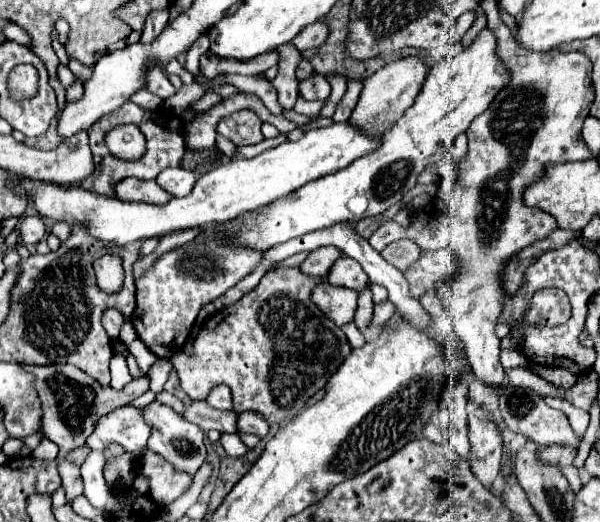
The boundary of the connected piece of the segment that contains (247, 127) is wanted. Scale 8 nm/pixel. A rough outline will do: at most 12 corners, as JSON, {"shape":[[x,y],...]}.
{"shape":[[252,110],[222,118],[216,132],[242,144],[262,140],[260,120]]}

